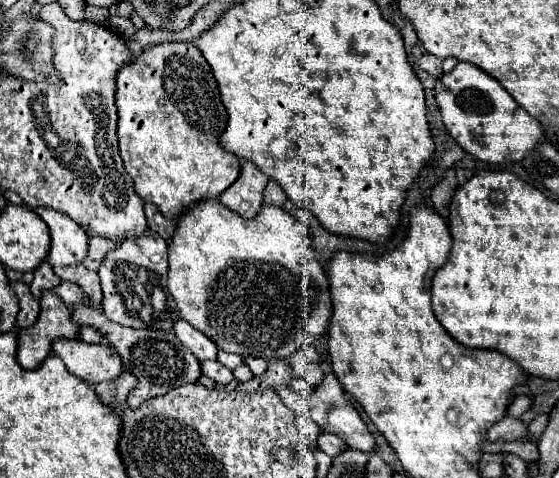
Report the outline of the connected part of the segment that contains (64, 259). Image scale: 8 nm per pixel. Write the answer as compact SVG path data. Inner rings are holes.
M37 208L35 212L51 230L51 250L47 262L51 266L81 264L85 260L85 252L89 250L89 236L85 230L69 220L69 216L63 216L53 208Z

